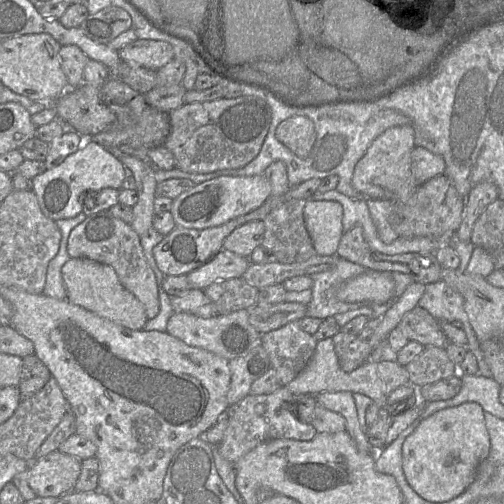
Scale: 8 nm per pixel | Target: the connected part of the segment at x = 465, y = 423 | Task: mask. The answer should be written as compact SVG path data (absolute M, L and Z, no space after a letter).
M465 402L445 408L422 420L407 436L402 446L402 465L410 486L425 500L447 502L459 496L474 480L481 462L488 457L490 436L486 427L484 410L476 402Z

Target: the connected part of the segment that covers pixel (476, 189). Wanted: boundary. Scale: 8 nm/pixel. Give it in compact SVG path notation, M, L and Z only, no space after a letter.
M481 182L475 185L466 198L466 206L458 229L455 231L455 239L471 241L472 230L475 222L486 207L498 199L498 188L491 182Z

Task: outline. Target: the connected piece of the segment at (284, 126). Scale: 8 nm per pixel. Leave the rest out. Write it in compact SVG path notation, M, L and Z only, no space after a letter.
M293 116L282 121L276 128L276 138L296 156L307 156L314 140L314 126L303 116Z

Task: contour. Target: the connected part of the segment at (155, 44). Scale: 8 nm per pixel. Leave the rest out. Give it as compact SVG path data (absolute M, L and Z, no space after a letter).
M136 39L119 51L122 62L158 71L174 58L173 47L166 41Z

